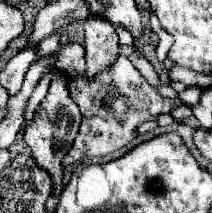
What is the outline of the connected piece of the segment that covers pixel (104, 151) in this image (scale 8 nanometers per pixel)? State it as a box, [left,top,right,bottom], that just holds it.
[65,56,183,164]

